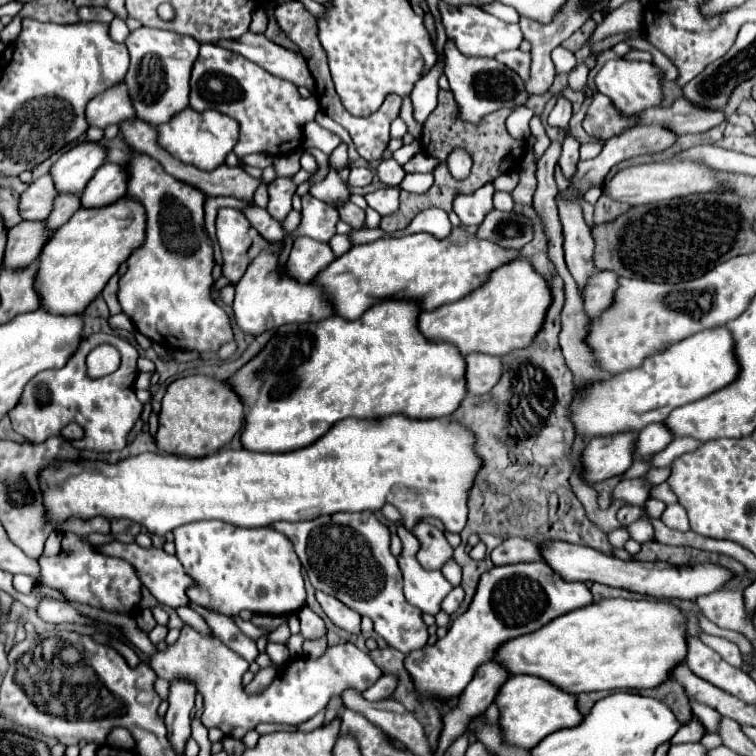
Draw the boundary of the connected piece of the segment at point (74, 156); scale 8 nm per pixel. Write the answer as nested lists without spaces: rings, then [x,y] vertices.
[[[83,141],[73,149],[63,153],[59,161],[51,167],[51,177],[55,179],[59,193],[81,193],[95,171],[105,163],[107,149],[101,143]]]

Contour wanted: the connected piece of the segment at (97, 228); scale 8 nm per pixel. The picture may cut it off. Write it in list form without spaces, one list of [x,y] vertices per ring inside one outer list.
[[[117,199],[105,207],[79,209],[43,247],[37,259],[41,279],[41,301],[55,315],[83,313],[103,291],[119,265],[145,241],[145,207],[137,199]]]

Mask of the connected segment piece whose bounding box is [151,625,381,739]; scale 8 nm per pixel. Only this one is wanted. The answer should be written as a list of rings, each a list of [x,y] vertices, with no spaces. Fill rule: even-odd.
[[[189,625],[181,629],[181,635],[173,645],[169,645],[165,651],[151,655],[151,669],[157,673],[157,677],[163,677],[167,681],[173,677],[195,681],[197,691],[205,699],[201,723],[207,729],[221,729],[227,737],[233,739],[241,739],[249,729],[255,729],[255,725],[259,723],[291,725],[291,719],[293,725],[305,723],[315,713],[325,709],[329,699],[341,697],[347,689],[365,691],[381,677],[381,669],[365,651],[357,649],[353,643],[341,643],[335,647],[327,647],[327,651],[317,659],[291,657],[261,695],[247,695],[241,685],[245,659],[231,651],[215,635],[201,635]]]

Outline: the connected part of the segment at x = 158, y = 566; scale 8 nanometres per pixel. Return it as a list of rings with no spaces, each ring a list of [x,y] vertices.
[[[107,543],[107,545],[99,545],[99,551],[103,551],[103,555],[111,555],[111,557],[117,557],[117,559],[123,559],[127,563],[131,563],[131,567],[135,569],[135,575],[139,577],[141,585],[147,587],[151,591],[151,595],[163,603],[163,605],[169,605],[169,607],[181,607],[181,605],[187,605],[189,599],[185,595],[191,579],[187,579],[187,575],[183,573],[183,567],[179,563],[179,559],[175,555],[167,555],[163,549],[155,549],[155,547],[149,547],[149,549],[143,549],[135,543]]]

